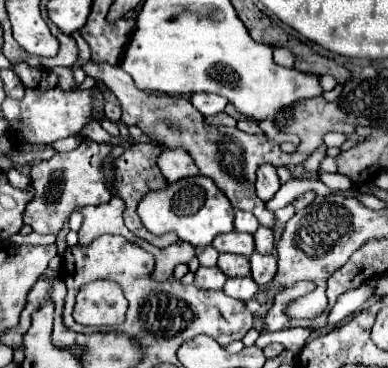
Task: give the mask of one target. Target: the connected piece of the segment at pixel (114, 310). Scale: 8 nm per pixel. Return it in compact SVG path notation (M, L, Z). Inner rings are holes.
M94 281L82 287L76 297L74 319L82 325L112 327L122 323L128 303L120 287L112 287L104 281Z

